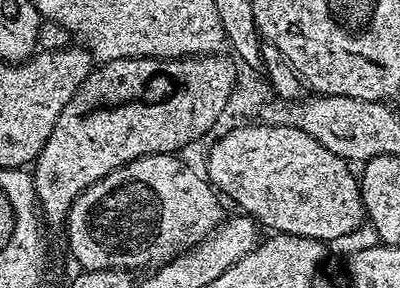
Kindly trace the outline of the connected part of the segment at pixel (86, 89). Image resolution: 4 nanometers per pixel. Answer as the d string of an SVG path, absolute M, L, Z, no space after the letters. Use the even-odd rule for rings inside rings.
M226 55L116 59L94 66L59 113L47 145L31 167L44 222L64 224L78 195L131 161L144 155L181 153L188 143L204 140L236 84L238 64Z

